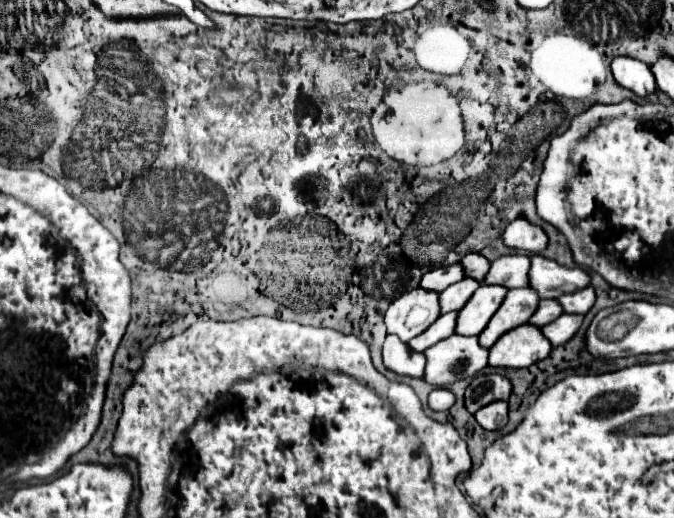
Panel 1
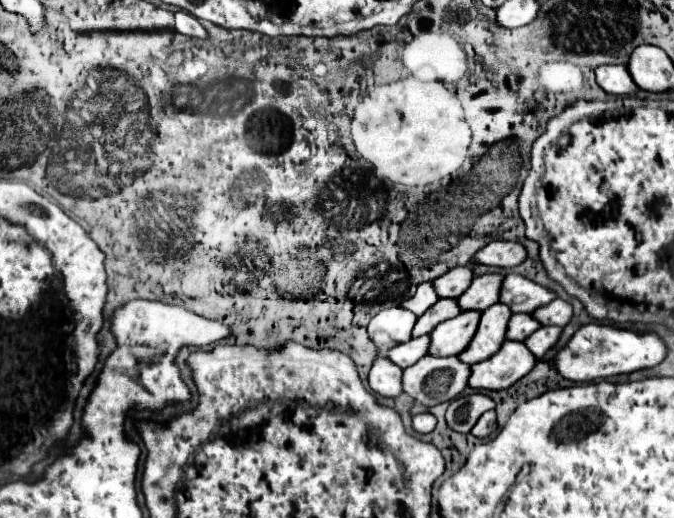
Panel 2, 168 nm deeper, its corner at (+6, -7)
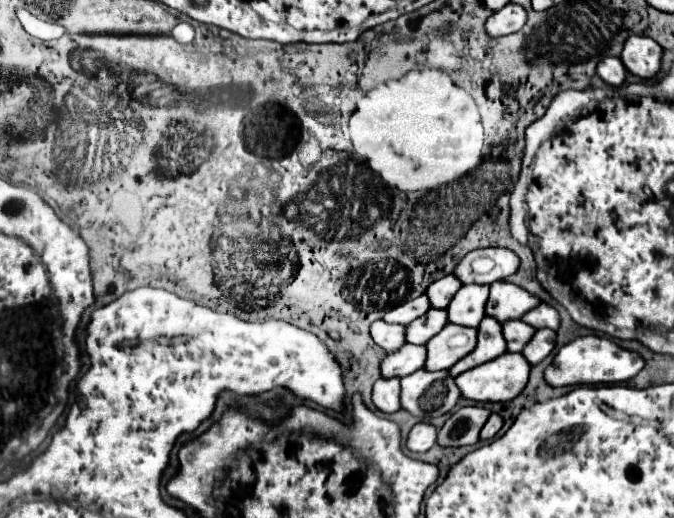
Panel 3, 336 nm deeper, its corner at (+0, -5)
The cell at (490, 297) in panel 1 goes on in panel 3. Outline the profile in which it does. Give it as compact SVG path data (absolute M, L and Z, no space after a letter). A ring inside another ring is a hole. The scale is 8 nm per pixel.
M448 323L436 337L426 343L428 357L424 369L442 371L450 369L456 361L466 357L476 347L476 331Z

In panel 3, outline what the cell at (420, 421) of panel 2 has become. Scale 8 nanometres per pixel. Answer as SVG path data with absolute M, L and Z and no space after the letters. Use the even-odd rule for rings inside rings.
M418 423L412 427L406 439L406 447L412 453L426 453L436 443L436 429L430 423Z

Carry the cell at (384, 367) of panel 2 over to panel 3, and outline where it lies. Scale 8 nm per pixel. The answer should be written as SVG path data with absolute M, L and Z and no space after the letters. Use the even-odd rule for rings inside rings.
M378 379L374 383L372 403L382 413L396 413L400 409L400 379Z

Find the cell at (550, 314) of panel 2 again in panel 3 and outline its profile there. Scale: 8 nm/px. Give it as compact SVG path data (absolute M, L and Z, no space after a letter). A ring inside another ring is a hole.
M540 303L538 307L530 309L530 313L524 313L520 319L522 319L524 323L532 325L534 329L548 327L548 329L556 331L556 329L560 327L560 317L558 317L556 309L550 307L550 305L546 305L546 303Z

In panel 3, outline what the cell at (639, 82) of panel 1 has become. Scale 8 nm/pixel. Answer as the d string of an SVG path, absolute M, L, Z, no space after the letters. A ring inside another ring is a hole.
M604 57L602 61L598 61L596 73L600 75L600 79L604 83L608 83L612 87L622 85L624 79L626 79L626 69L624 69L624 65L618 57Z

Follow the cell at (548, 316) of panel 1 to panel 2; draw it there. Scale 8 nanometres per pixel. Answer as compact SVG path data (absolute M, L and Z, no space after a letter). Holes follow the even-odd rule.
M512 315L510 323L508 323L508 335L506 335L506 339L524 341L536 329L540 329L540 323L536 323L536 319L532 319L532 315Z

